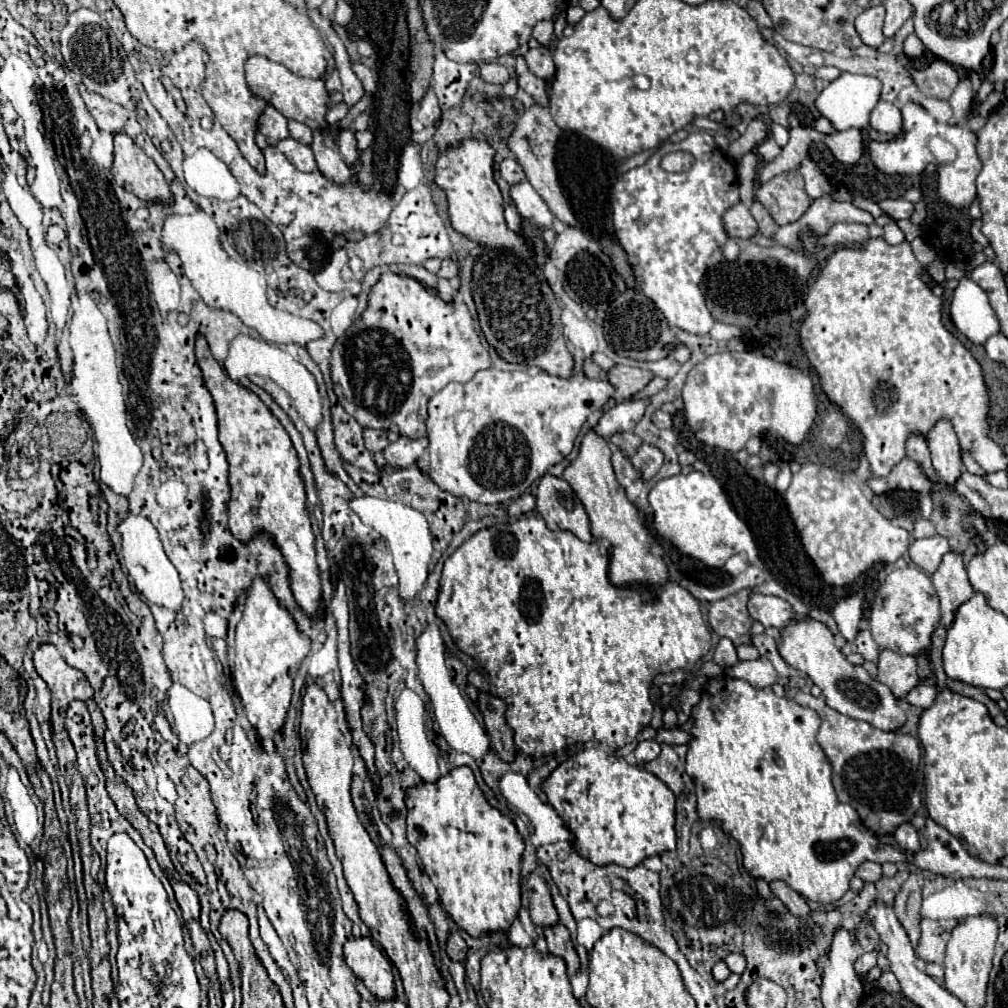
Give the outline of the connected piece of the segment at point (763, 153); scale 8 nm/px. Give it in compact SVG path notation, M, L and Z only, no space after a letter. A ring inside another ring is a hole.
M772 137L764 139L764 141L756 147L756 155L758 155L764 163L774 161L774 159L780 155L780 151L782 151L782 147L778 147L778 143L776 143Z

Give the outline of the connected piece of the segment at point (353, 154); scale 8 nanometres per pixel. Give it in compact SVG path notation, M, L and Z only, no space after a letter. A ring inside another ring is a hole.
M350 129L340 131L340 135L338 135L338 147L340 147L340 153L342 153L344 161L348 163L348 167L352 167L354 161L358 159L358 147L356 147L354 133Z

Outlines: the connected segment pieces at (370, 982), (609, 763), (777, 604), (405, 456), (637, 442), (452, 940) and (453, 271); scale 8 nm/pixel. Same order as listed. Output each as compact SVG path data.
M352 937L344 943L346 965L358 979L378 997L394 997L394 977L386 955L372 943L370 937Z
M584 749L576 757L560 763L544 781L542 791L548 803L562 817L566 827L572 833L572 845L576 853L590 863L600 867L616 863L620 867L636 867L650 855L660 855L664 851L676 849L676 831L674 831L674 793L646 769L630 765L624 757L610 753L606 749Z
M752 593L748 597L748 613L754 621L760 621L764 627L784 627L794 613L794 609L780 597Z
M400 437L396 443L390 443L382 455L386 459L388 467L410 467L416 463L416 459L422 457L422 453L426 451L428 439L408 439L408 437Z
M632 431L616 433L616 435L612 435L612 437L610 437L610 441L612 441L618 449L622 449L626 457L632 457L632 455L638 451L638 447L642 445L642 439L640 439L638 435L634 435Z
M450 933L448 943L446 943L446 953L452 961L464 961L466 959L466 943L460 937L460 933Z
M444 259L442 261L442 269L438 271L438 277L444 277L444 279L452 279L458 275L458 263L454 259Z

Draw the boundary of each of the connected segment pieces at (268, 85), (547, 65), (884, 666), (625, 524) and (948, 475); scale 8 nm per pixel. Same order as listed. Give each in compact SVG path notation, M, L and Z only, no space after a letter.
M250 55L244 63L246 81L252 91L252 95L268 101L272 107L276 107L286 119L296 119L300 123L306 123L312 129L324 129L328 123L324 121L326 113L326 97L328 91L324 87L324 79L308 79L300 77L292 71L288 71L282 63L276 63L264 55Z
M538 47L538 49L528 49L528 53L524 55L528 69L540 77L540 79L548 79L554 75L554 63L552 63L552 53L546 47Z
M880 651L878 657L878 681L888 685L896 699L902 699L910 689L918 685L916 659L912 655L896 655L894 651Z
M588 431L582 439L580 453L576 461L572 461L564 469L564 479L570 483L586 513L590 517L590 529L596 539L610 541L612 559L610 559L610 581L616 587L636 587L642 583L662 585L670 579L668 567L660 555L654 555L650 549L654 547L654 539L638 519L636 507L628 501L624 487L616 481L612 463L610 463L610 447L608 441L598 437L594 431Z
M938 419L936 425L926 435L928 449L932 455L932 467L936 467L938 475L944 483L954 483L960 475L960 445L956 439L956 431L952 431L952 423L948 419Z

